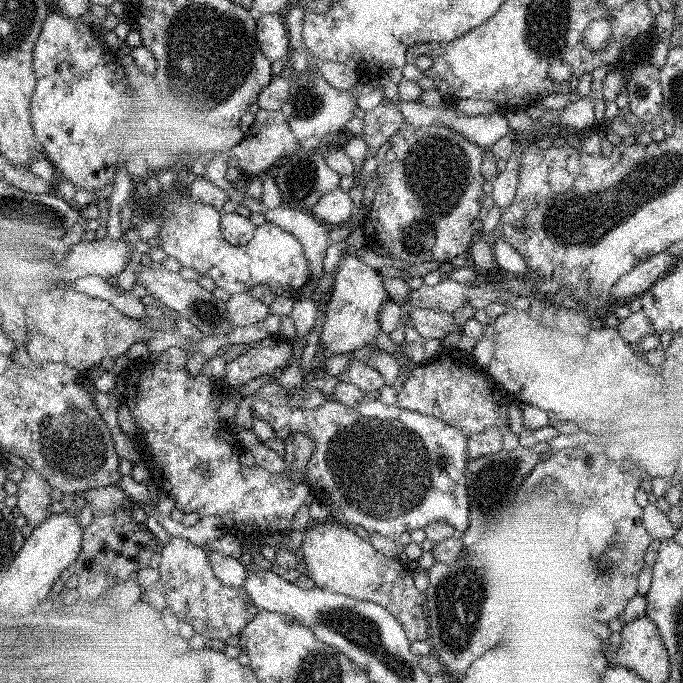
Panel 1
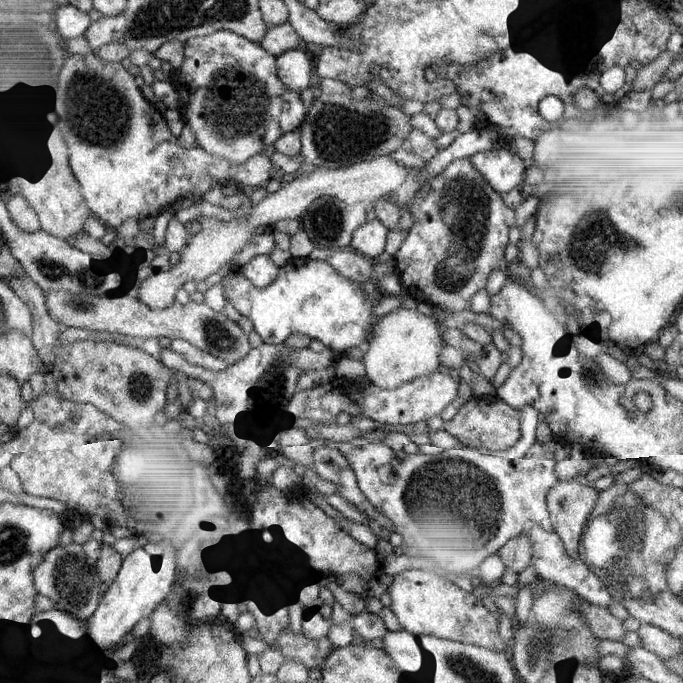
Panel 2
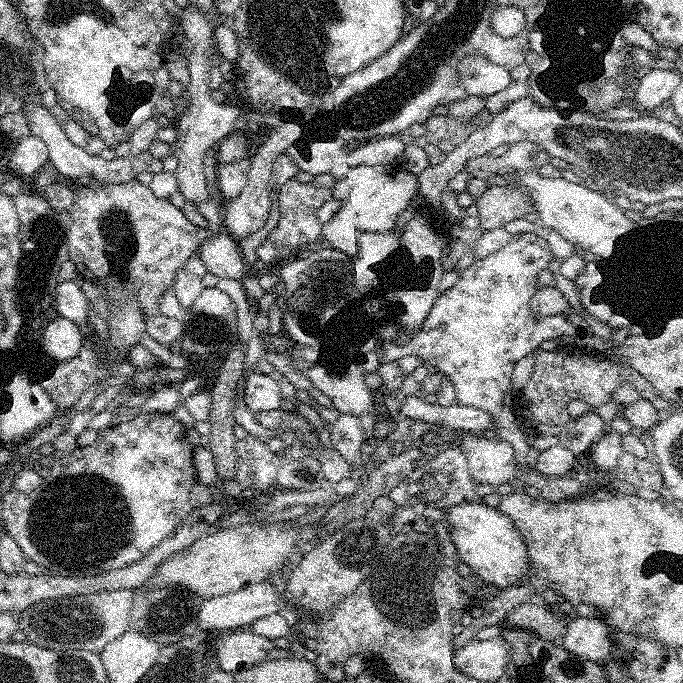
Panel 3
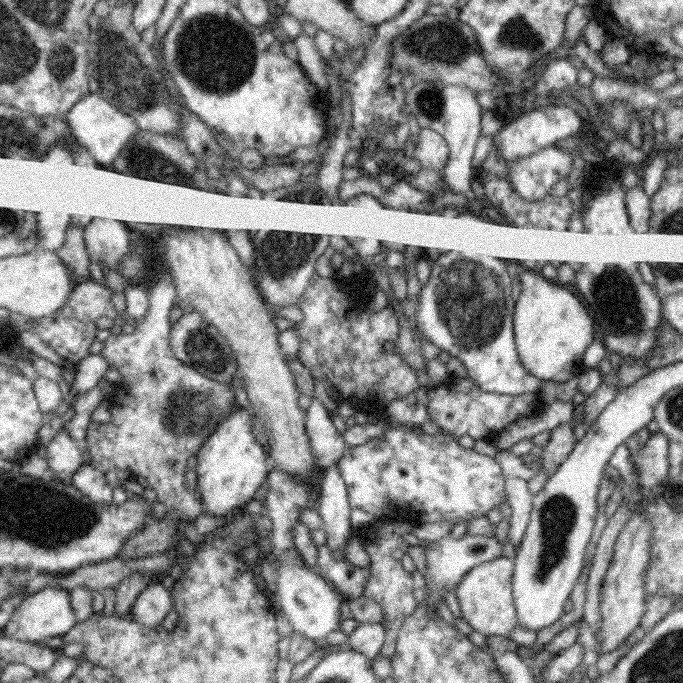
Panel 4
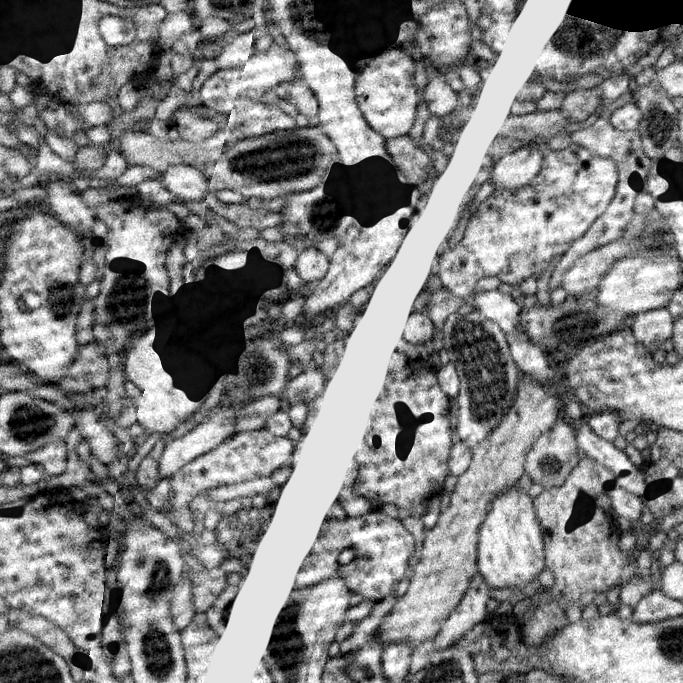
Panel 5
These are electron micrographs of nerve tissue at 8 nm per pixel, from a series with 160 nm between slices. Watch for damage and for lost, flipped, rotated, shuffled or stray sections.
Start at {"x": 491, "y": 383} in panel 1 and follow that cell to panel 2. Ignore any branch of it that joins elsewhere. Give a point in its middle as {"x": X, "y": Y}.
{"x": 485, "y": 423}

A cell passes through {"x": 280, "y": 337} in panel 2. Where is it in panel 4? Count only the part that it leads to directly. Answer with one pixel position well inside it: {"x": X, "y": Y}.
{"x": 468, "y": 303}

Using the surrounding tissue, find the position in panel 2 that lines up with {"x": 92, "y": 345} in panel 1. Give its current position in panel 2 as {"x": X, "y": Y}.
{"x": 127, "y": 396}

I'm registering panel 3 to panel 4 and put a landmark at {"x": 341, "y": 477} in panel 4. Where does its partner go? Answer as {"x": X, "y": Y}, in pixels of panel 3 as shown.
{"x": 472, "y": 411}

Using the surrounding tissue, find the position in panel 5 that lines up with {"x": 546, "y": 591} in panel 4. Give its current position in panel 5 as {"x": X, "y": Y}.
{"x": 153, "y": 652}

